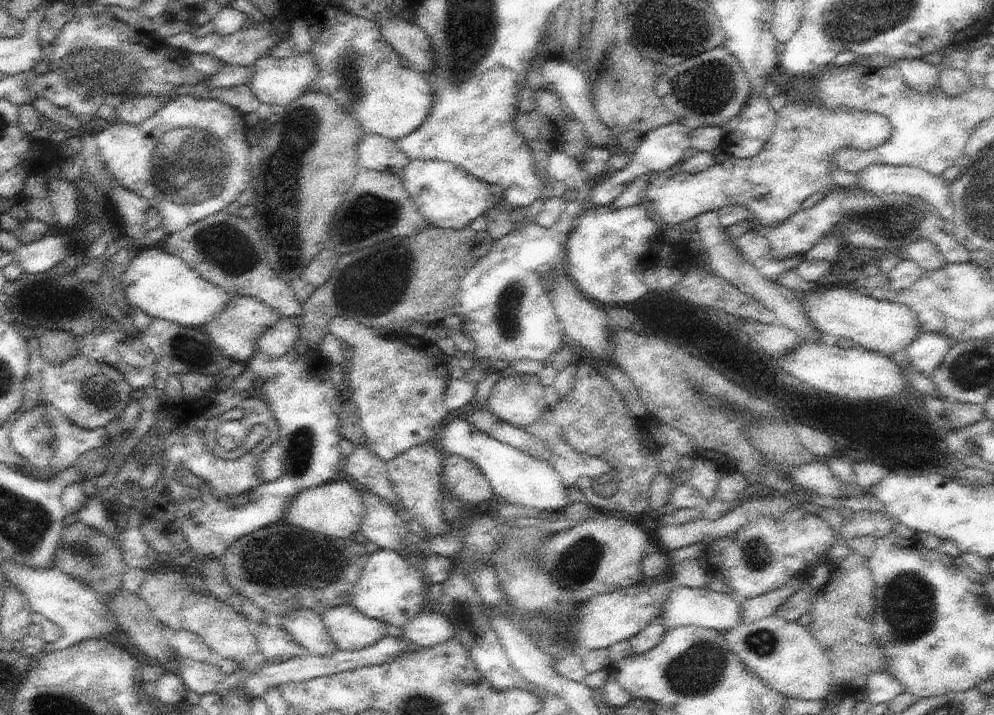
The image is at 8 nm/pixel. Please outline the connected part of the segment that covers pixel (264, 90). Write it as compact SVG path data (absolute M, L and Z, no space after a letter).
M311 54L309 56L299 56L299 58L291 56L291 58L281 58L281 60L273 58L273 56L263 56L253 64L249 88L259 102L265 102L269 106L273 106L273 104L289 106L291 102L299 100L307 92L315 74L317 74L317 64L313 62Z

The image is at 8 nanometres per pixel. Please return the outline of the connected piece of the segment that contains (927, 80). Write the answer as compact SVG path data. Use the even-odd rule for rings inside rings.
M901 58L895 62L899 72L903 74L905 82L923 94L935 90L939 86L939 72L933 64L923 62L921 58Z

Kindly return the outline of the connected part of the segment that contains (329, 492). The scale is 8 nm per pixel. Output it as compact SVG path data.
M331 480L325 482L321 486L311 486L307 490L301 490L289 504L287 512L285 512L285 520L293 526L299 526L303 530L309 532L317 532L317 534L325 534L329 538L351 538L357 530L359 530L359 522L363 520L365 508L363 508L363 500L361 500L361 492L357 488L353 488L349 482L345 480Z

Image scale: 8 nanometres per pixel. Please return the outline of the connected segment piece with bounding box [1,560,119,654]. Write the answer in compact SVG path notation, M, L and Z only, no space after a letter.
M1 560L1 564L3 564L1 572L9 580L7 584L11 584L15 590L19 590L23 594L23 598L27 600L27 604L31 608L31 614L41 614L47 620L61 626L61 630L63 630L61 640L53 642L51 646L43 646L41 654L47 654L49 650L61 652L61 650L67 650L73 644L85 642L85 640L109 640L111 632L119 630L115 626L115 618L107 610L105 602L99 600L99 594L85 582L75 580L73 576L63 572L59 566L31 568L31 566L13 562L13 560Z

